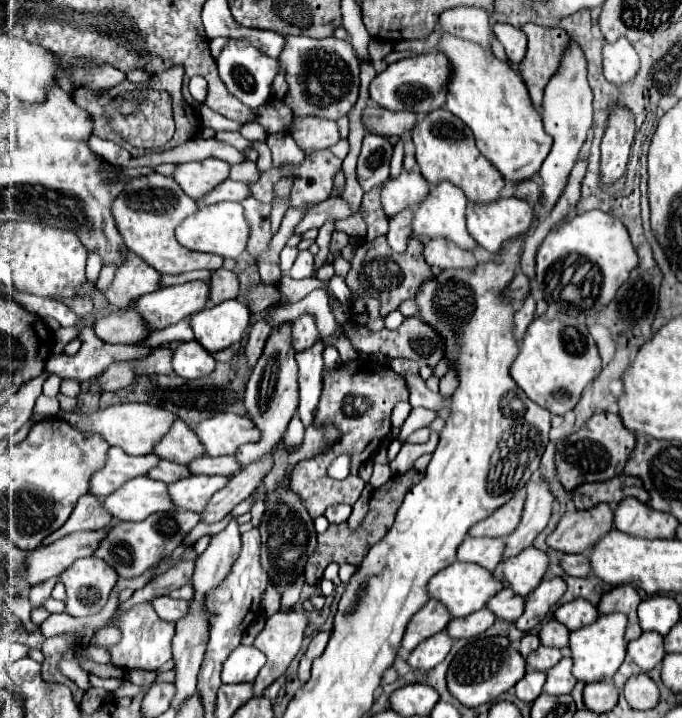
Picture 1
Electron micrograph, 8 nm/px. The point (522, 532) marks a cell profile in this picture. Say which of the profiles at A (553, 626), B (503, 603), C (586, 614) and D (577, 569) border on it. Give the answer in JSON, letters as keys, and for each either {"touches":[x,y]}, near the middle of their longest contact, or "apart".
{"A":"apart","B":"apart","C":"apart","D":"apart"}

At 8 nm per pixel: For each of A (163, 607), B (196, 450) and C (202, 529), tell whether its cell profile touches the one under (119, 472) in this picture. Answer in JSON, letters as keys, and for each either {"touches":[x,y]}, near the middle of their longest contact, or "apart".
{"A":"apart","B":{"touches":[158,455]},"C":"apart"}

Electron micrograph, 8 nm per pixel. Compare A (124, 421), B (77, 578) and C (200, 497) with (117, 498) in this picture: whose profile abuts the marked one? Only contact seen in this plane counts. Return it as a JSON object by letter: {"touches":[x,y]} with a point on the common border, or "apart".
{"A":"apart","B":"apart","C":{"touches":[171,497]}}

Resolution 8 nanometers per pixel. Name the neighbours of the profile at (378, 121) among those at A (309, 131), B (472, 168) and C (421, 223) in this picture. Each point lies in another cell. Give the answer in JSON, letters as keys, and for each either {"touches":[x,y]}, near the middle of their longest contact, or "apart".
{"A":"apart","B":{"touches":[414,125]},"C":"apart"}

